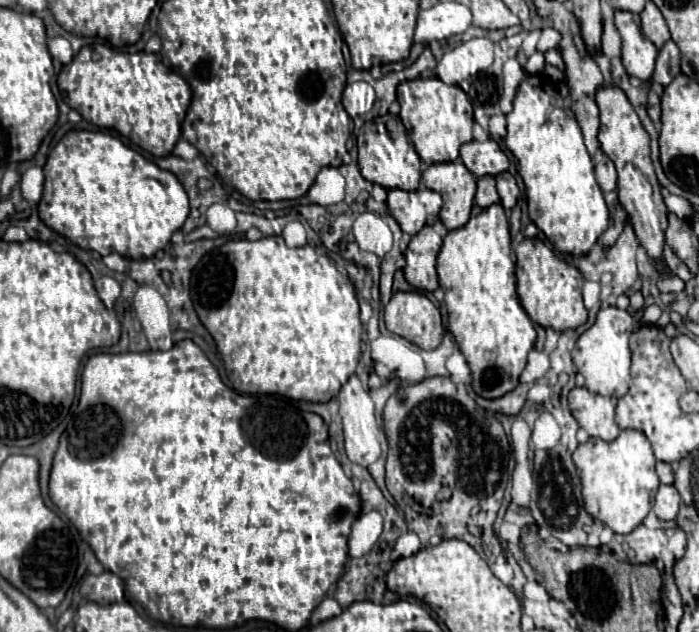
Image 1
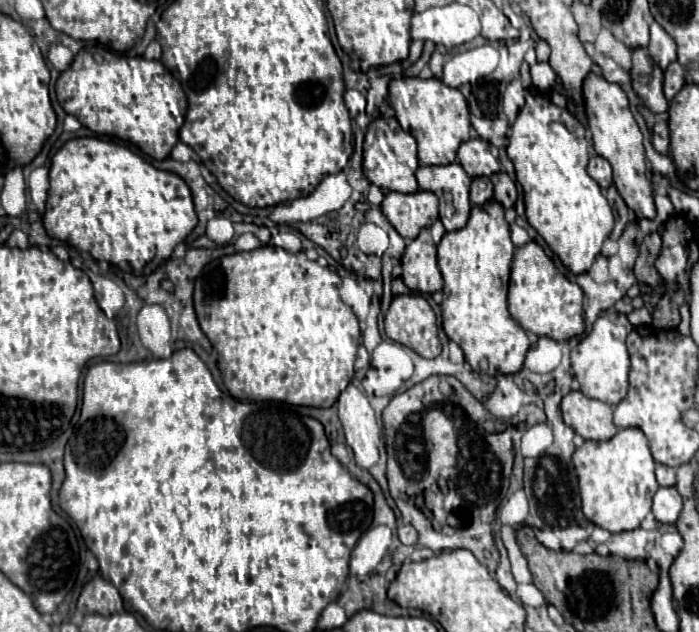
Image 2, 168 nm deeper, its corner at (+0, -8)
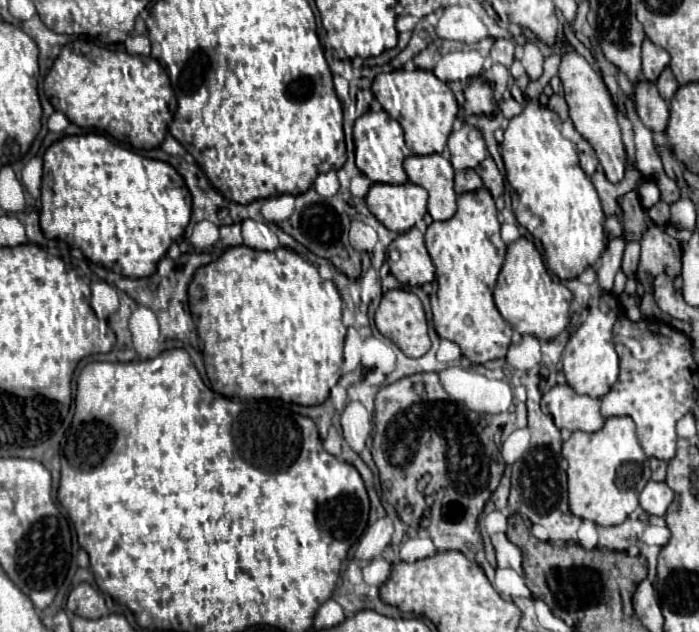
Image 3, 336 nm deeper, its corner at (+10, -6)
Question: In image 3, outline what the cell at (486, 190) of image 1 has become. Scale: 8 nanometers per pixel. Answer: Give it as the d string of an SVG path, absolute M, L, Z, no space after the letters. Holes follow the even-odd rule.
M474 169L468 171L458 171L454 177L454 189L458 195L468 193L468 191L476 191L482 187L482 179Z

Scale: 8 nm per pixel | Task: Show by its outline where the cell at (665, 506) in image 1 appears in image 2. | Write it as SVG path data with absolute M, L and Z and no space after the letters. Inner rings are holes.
M660 487L654 495L652 513L660 523L676 523L682 511L682 497L674 487Z

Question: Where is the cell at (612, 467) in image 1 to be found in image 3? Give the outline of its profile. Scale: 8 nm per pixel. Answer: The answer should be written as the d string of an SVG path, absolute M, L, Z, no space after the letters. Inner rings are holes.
M608 417L604 427L596 433L574 431L570 435L570 439L564 441L562 455L568 461L569 509L576 517L590 519L598 525L608 527L608 525L620 525L638 507L638 497L640 497L644 485L650 481L650 467L648 467L648 457L644 455L640 443L638 443L636 427L630 417Z

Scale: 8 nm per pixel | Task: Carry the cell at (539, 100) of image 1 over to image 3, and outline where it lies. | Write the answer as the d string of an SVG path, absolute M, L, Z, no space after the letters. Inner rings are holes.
M530 101L520 115L510 119L510 125L504 131L500 153L504 159L506 181L512 187L510 189L512 211L518 223L524 225L532 233L532 237L542 241L548 267L564 281L564 279L574 279L586 267L596 265L596 259L604 253L608 245L604 233L604 211L590 177L582 171L578 163L578 153L574 143L562 135L562 121L558 119L558 115L544 105Z

